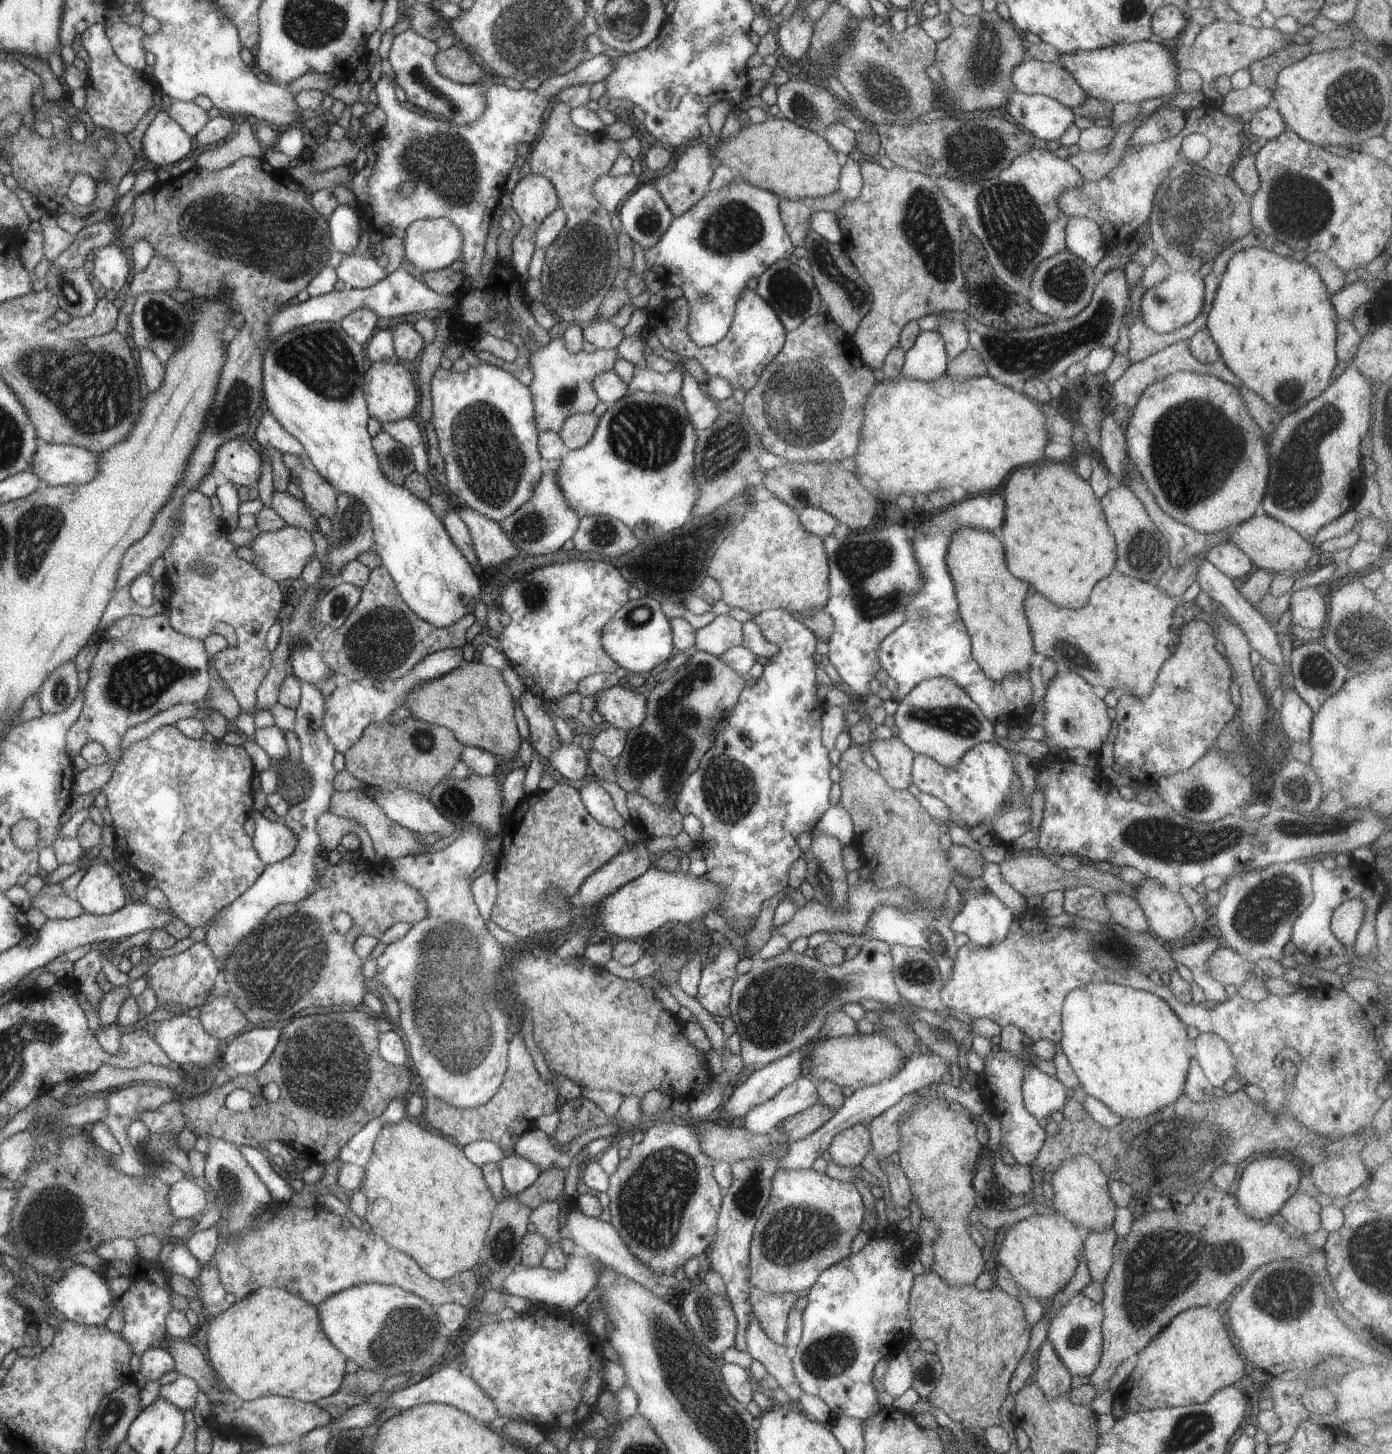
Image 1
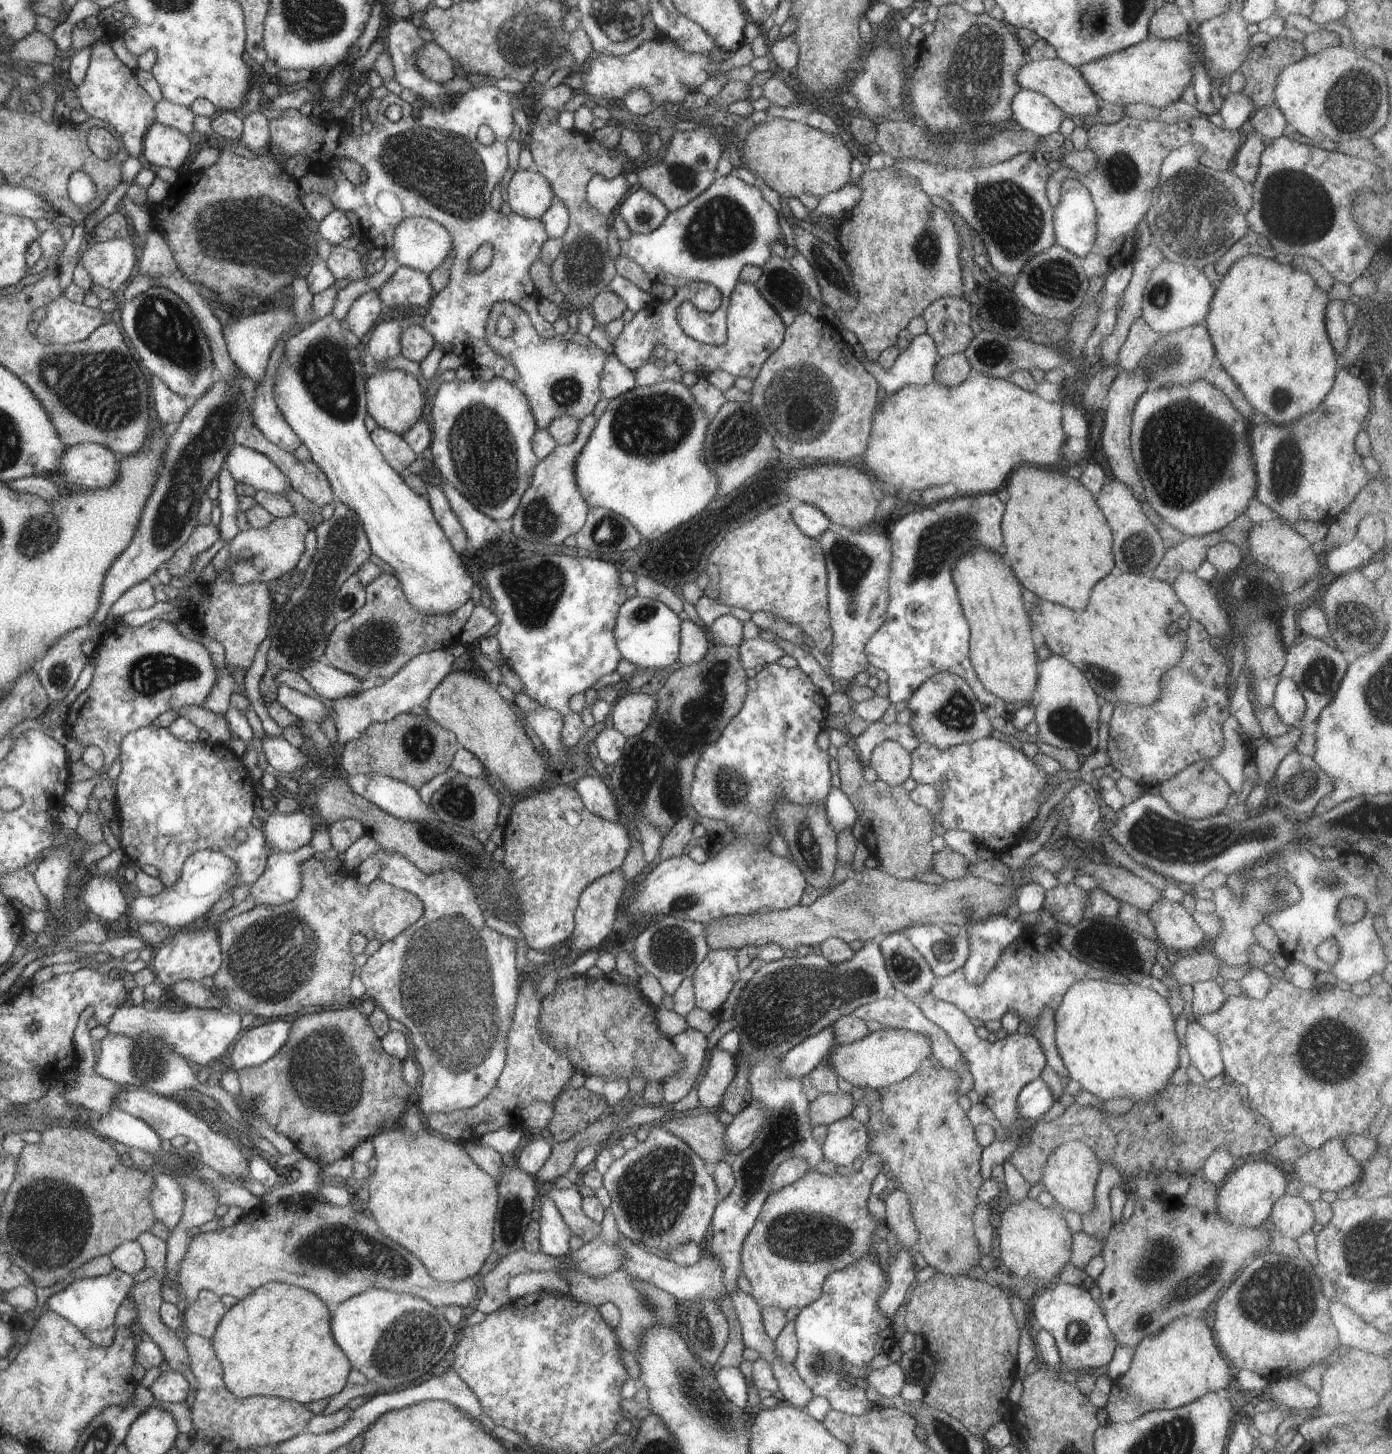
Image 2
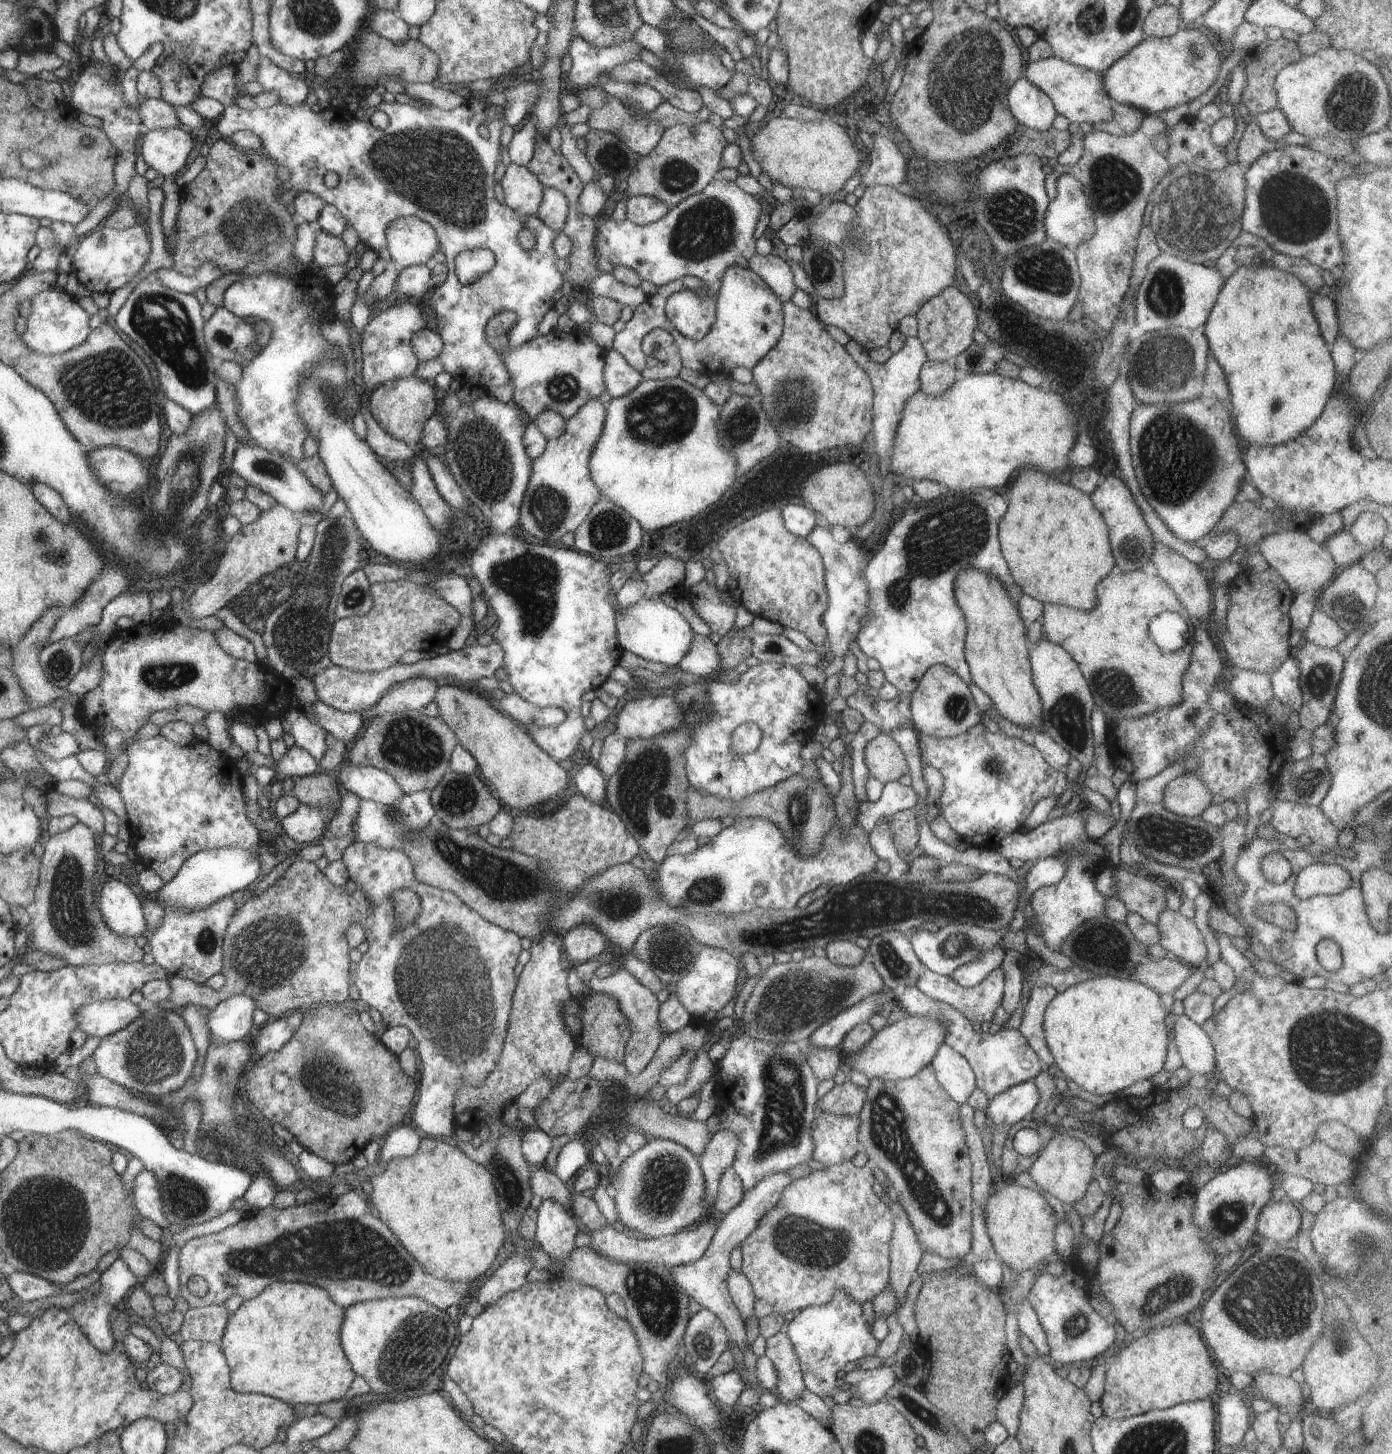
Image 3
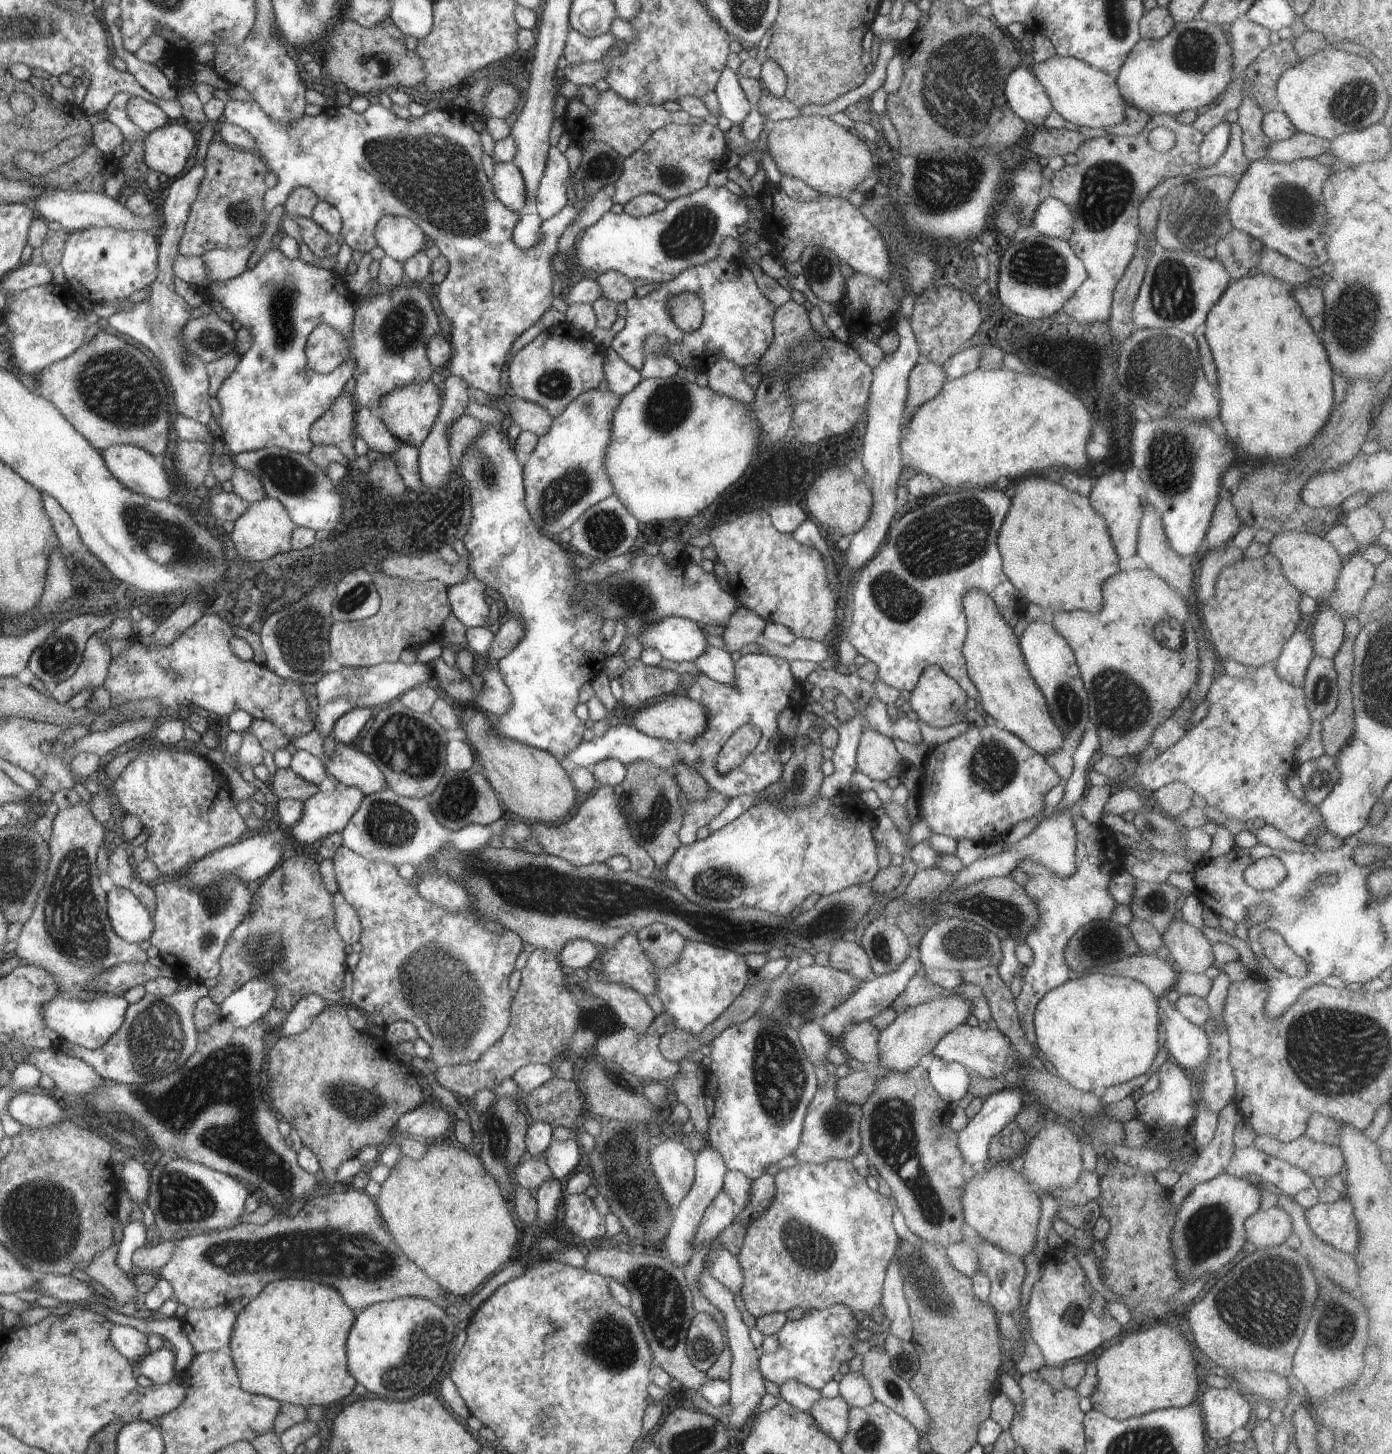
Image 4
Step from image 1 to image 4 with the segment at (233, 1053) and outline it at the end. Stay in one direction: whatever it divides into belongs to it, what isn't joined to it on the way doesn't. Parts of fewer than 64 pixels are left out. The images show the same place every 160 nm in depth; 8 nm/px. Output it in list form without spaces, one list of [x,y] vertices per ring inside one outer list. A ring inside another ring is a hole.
[[[308,995],[300,999],[290,1010],[286,1020],[278,1027],[281,1036],[290,1037],[301,1033],[312,1024],[316,1015],[322,1012],[326,1004],[328,1003],[318,995]]]

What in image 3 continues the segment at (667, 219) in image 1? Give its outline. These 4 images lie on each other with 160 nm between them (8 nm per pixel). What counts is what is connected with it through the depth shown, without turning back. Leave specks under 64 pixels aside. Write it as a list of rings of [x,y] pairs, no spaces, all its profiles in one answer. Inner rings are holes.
[[[648,195],[626,197],[626,216],[635,225],[649,225],[668,214],[666,203]]]

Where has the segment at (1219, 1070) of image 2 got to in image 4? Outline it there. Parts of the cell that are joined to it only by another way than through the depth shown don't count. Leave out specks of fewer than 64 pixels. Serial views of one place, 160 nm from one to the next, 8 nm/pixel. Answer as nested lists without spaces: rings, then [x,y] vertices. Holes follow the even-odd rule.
[[[1174,1005],[1160,1006],[1161,1024],[1166,1030],[1165,1047],[1170,1059],[1187,1073],[1194,1072],[1209,1058],[1209,1040],[1202,1027],[1193,1025]]]

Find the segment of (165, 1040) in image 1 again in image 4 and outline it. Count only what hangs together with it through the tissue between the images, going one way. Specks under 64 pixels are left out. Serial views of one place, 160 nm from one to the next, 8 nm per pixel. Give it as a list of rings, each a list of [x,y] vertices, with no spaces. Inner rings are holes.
[[[249,980],[220,1003],[221,1018],[236,1028],[248,1028],[265,1016],[276,998],[275,982]],[[102,993],[91,1001],[85,1001],[62,994],[43,1004],[45,1023],[54,1029],[63,1042],[80,1045],[87,1049],[100,1049],[108,1039],[122,1026],[128,1001],[124,997]]]

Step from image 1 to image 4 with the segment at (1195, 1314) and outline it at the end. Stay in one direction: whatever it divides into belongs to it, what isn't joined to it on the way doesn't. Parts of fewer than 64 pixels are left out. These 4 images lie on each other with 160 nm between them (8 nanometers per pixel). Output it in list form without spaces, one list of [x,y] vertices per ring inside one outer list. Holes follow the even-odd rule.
[[[1166,1321],[1152,1322],[1136,1334],[1128,1334],[1120,1343],[1106,1349],[1096,1360],[1096,1364],[1099,1383],[1090,1398],[1093,1408],[1119,1421],[1158,1409],[1185,1407],[1196,1403],[1204,1386],[1202,1374],[1205,1371],[1194,1359],[1190,1343],[1180,1329],[1170,1328]]]

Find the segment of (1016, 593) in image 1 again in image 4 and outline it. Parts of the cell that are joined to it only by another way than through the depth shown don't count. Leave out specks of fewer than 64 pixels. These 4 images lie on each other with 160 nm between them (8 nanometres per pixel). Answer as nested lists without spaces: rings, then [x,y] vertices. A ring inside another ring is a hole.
[[[970,589],[964,595],[962,602],[967,623],[967,635],[962,652],[967,675],[979,692],[980,708],[983,708],[987,715],[994,717],[998,727],[1019,736],[1020,740],[1028,744],[1033,751],[1046,756],[1062,749],[1065,736],[1052,720],[1047,709],[1046,699],[1028,670],[1013,626],[1008,624],[1008,621],[1001,615],[996,601],[983,590]]]

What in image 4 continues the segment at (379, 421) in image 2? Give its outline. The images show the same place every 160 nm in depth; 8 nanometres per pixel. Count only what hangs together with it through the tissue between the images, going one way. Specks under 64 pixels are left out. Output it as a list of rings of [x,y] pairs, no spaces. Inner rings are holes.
[[[428,379],[424,382],[407,384],[388,392],[379,402],[375,412],[381,413],[383,423],[401,442],[419,447],[425,442],[431,428],[438,422],[436,416],[439,416],[440,406],[443,406],[442,396],[434,383]]]

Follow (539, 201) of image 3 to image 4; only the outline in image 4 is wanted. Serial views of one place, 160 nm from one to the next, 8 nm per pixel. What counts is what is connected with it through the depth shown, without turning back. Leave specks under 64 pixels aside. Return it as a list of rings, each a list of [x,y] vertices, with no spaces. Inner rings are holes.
[[[499,162],[494,165],[494,170],[492,184],[495,184],[500,202],[519,214],[527,211],[530,208],[528,188],[519,166],[513,162]]]

